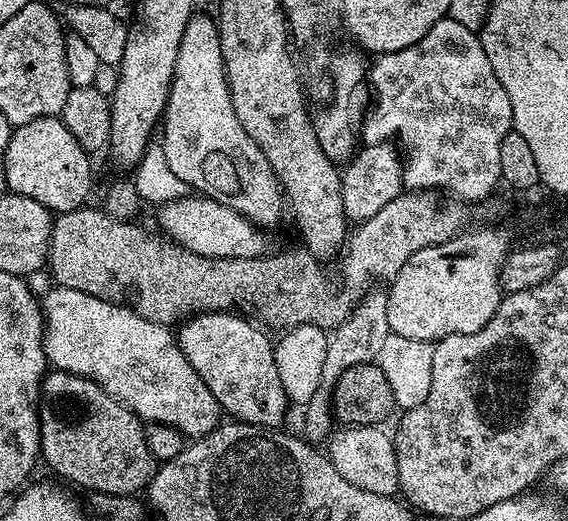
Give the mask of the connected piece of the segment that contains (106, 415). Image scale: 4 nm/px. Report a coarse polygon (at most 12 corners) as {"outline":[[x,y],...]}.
{"outline":[[89,378],[39,386],[39,451],[64,481],[142,493],[144,421]]}

